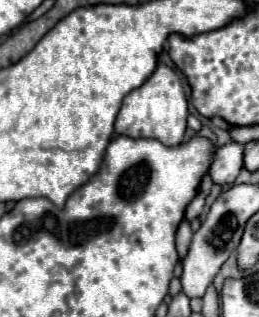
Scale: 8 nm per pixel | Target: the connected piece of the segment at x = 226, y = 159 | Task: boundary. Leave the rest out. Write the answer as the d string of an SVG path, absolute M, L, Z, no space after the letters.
M231 141L217 147L215 159L209 169L209 175L215 183L231 185L241 169L243 169L243 145Z

